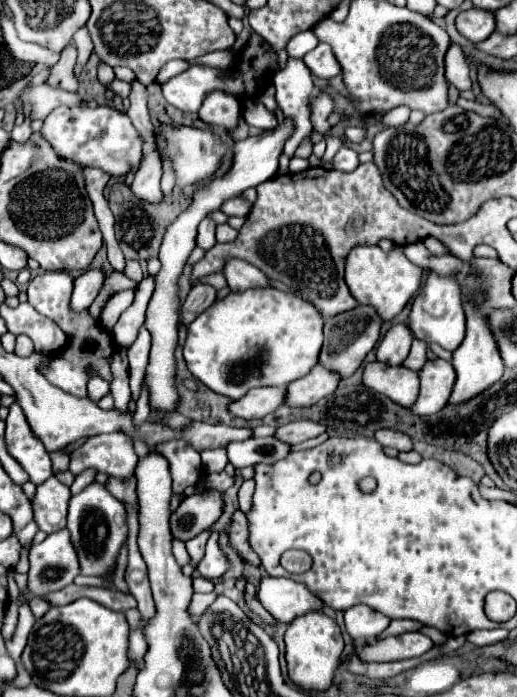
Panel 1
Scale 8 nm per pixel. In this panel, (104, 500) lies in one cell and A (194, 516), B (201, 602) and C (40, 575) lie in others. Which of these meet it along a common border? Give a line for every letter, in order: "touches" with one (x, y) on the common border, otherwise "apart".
A: apart
B: apart
C: touches (75, 549)

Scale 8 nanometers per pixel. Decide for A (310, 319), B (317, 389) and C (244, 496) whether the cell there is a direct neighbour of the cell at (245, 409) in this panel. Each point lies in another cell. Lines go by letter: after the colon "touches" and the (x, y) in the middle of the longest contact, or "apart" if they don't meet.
A: touches (260, 386)
B: touches (285, 395)
C: apart

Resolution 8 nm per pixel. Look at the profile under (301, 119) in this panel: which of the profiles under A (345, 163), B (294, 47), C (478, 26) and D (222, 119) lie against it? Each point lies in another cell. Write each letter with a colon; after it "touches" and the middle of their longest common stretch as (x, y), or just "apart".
A: apart
B: touches (295, 57)
C: apart
D: apart

